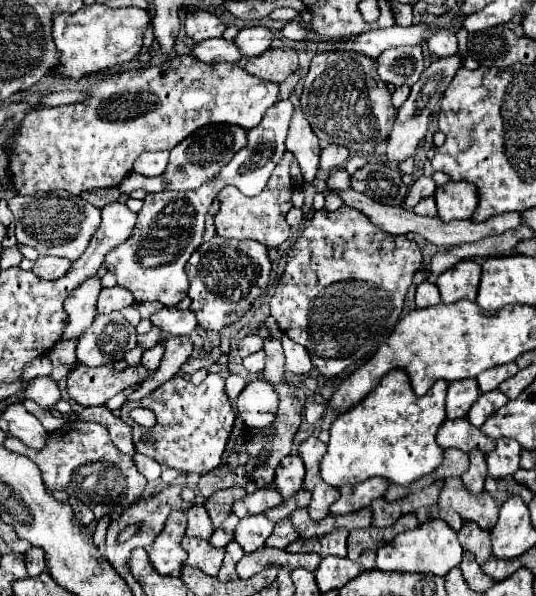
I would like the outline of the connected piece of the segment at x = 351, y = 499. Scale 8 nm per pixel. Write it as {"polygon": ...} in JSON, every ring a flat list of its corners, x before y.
{"polygon":[[367,479,367,483,359,483,355,487,341,487,341,497,329,507,329,513,333,515,347,515,351,511,369,507,373,499,379,499,385,495,389,483,385,479]]}

